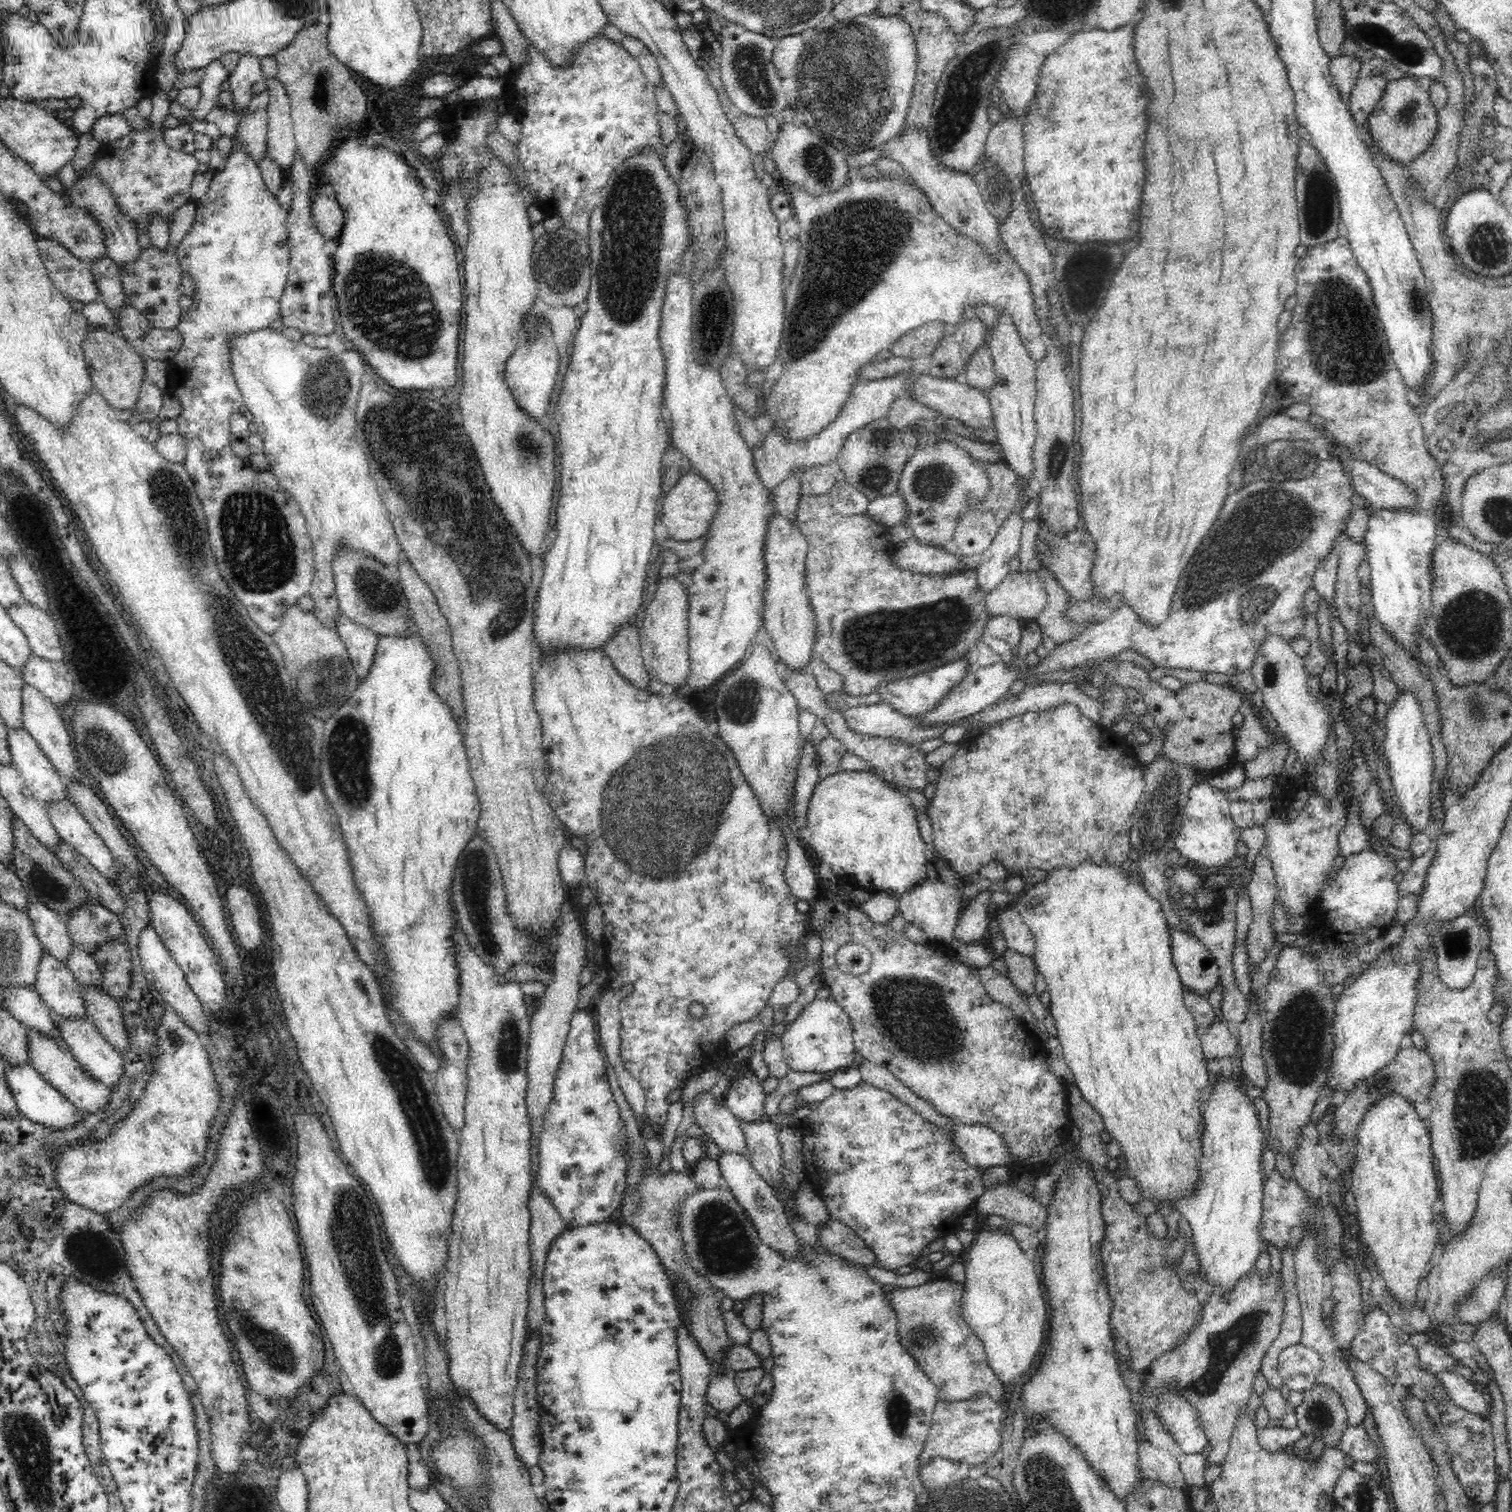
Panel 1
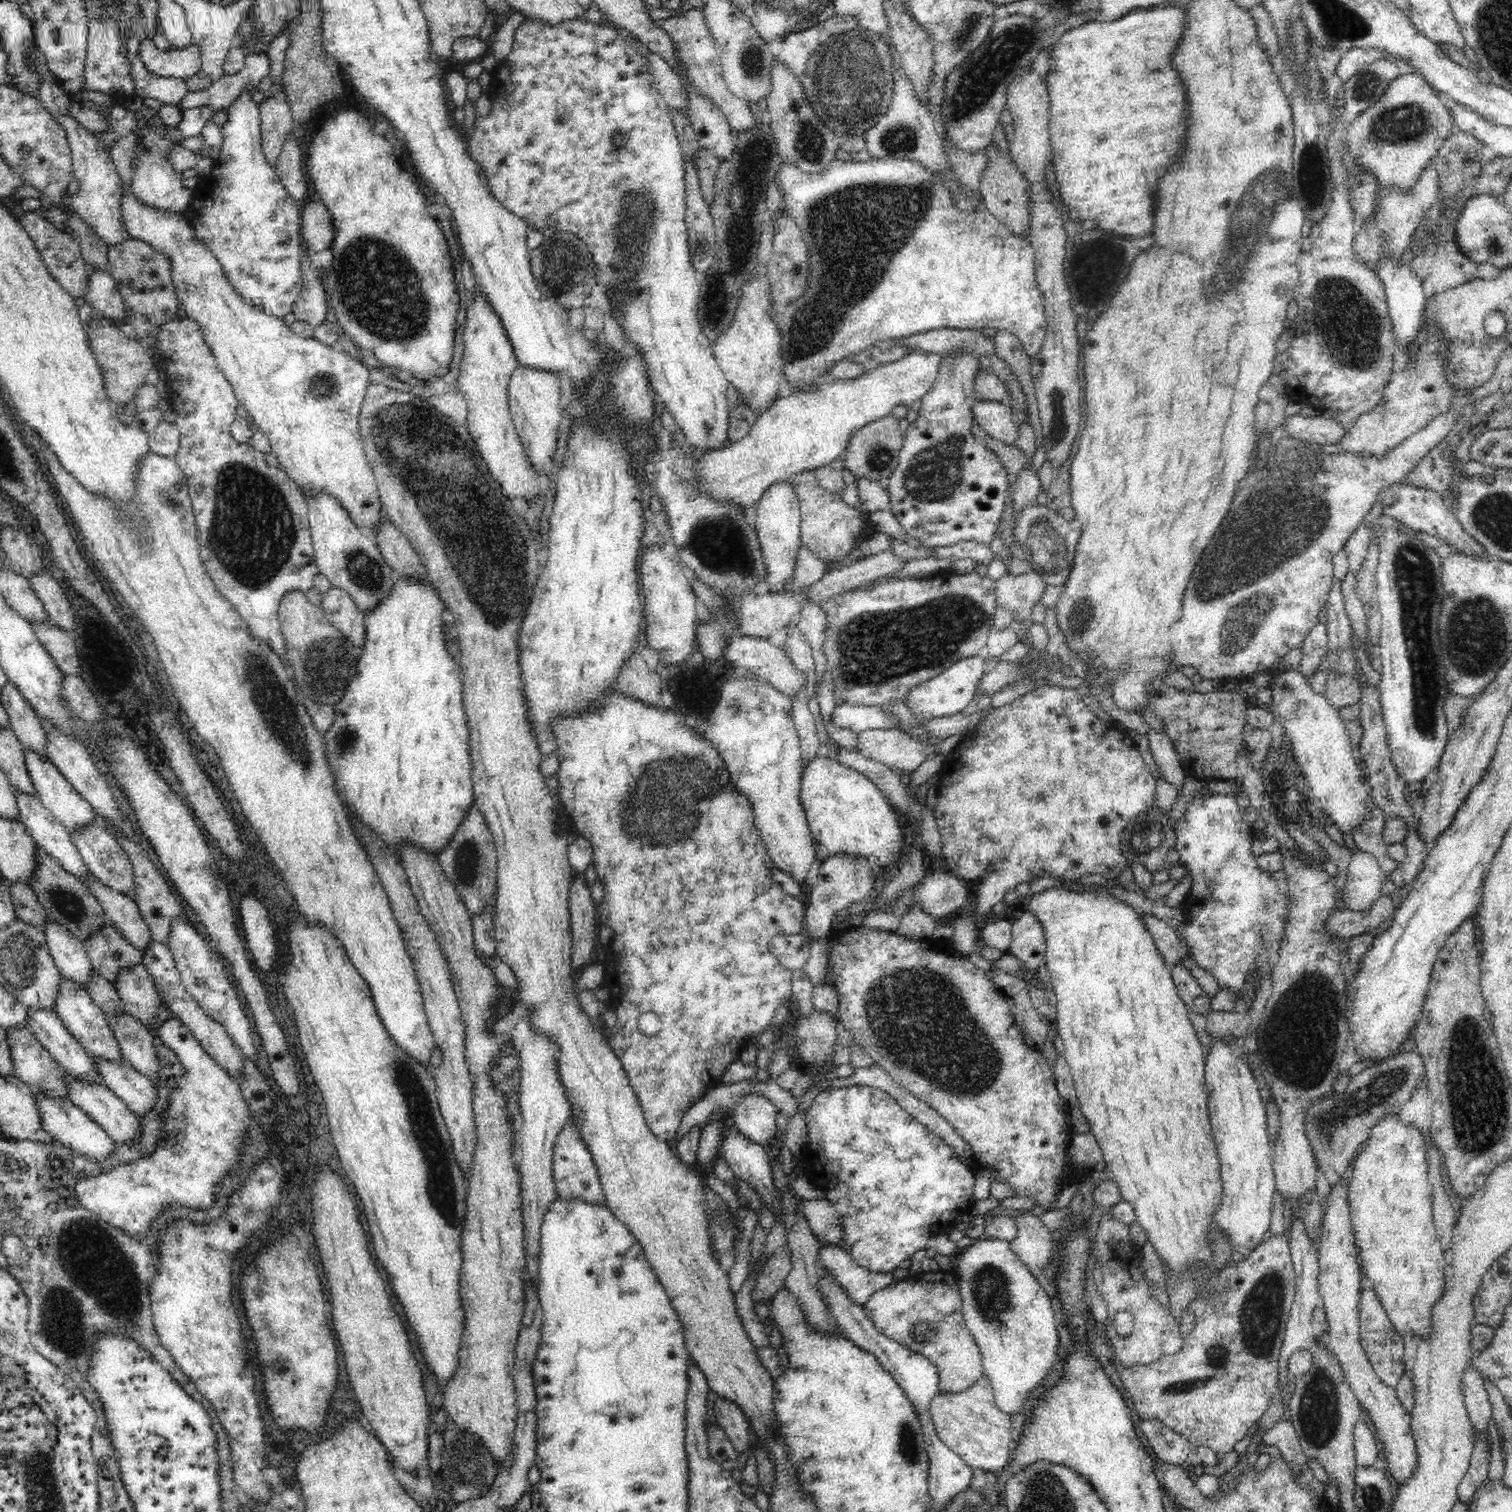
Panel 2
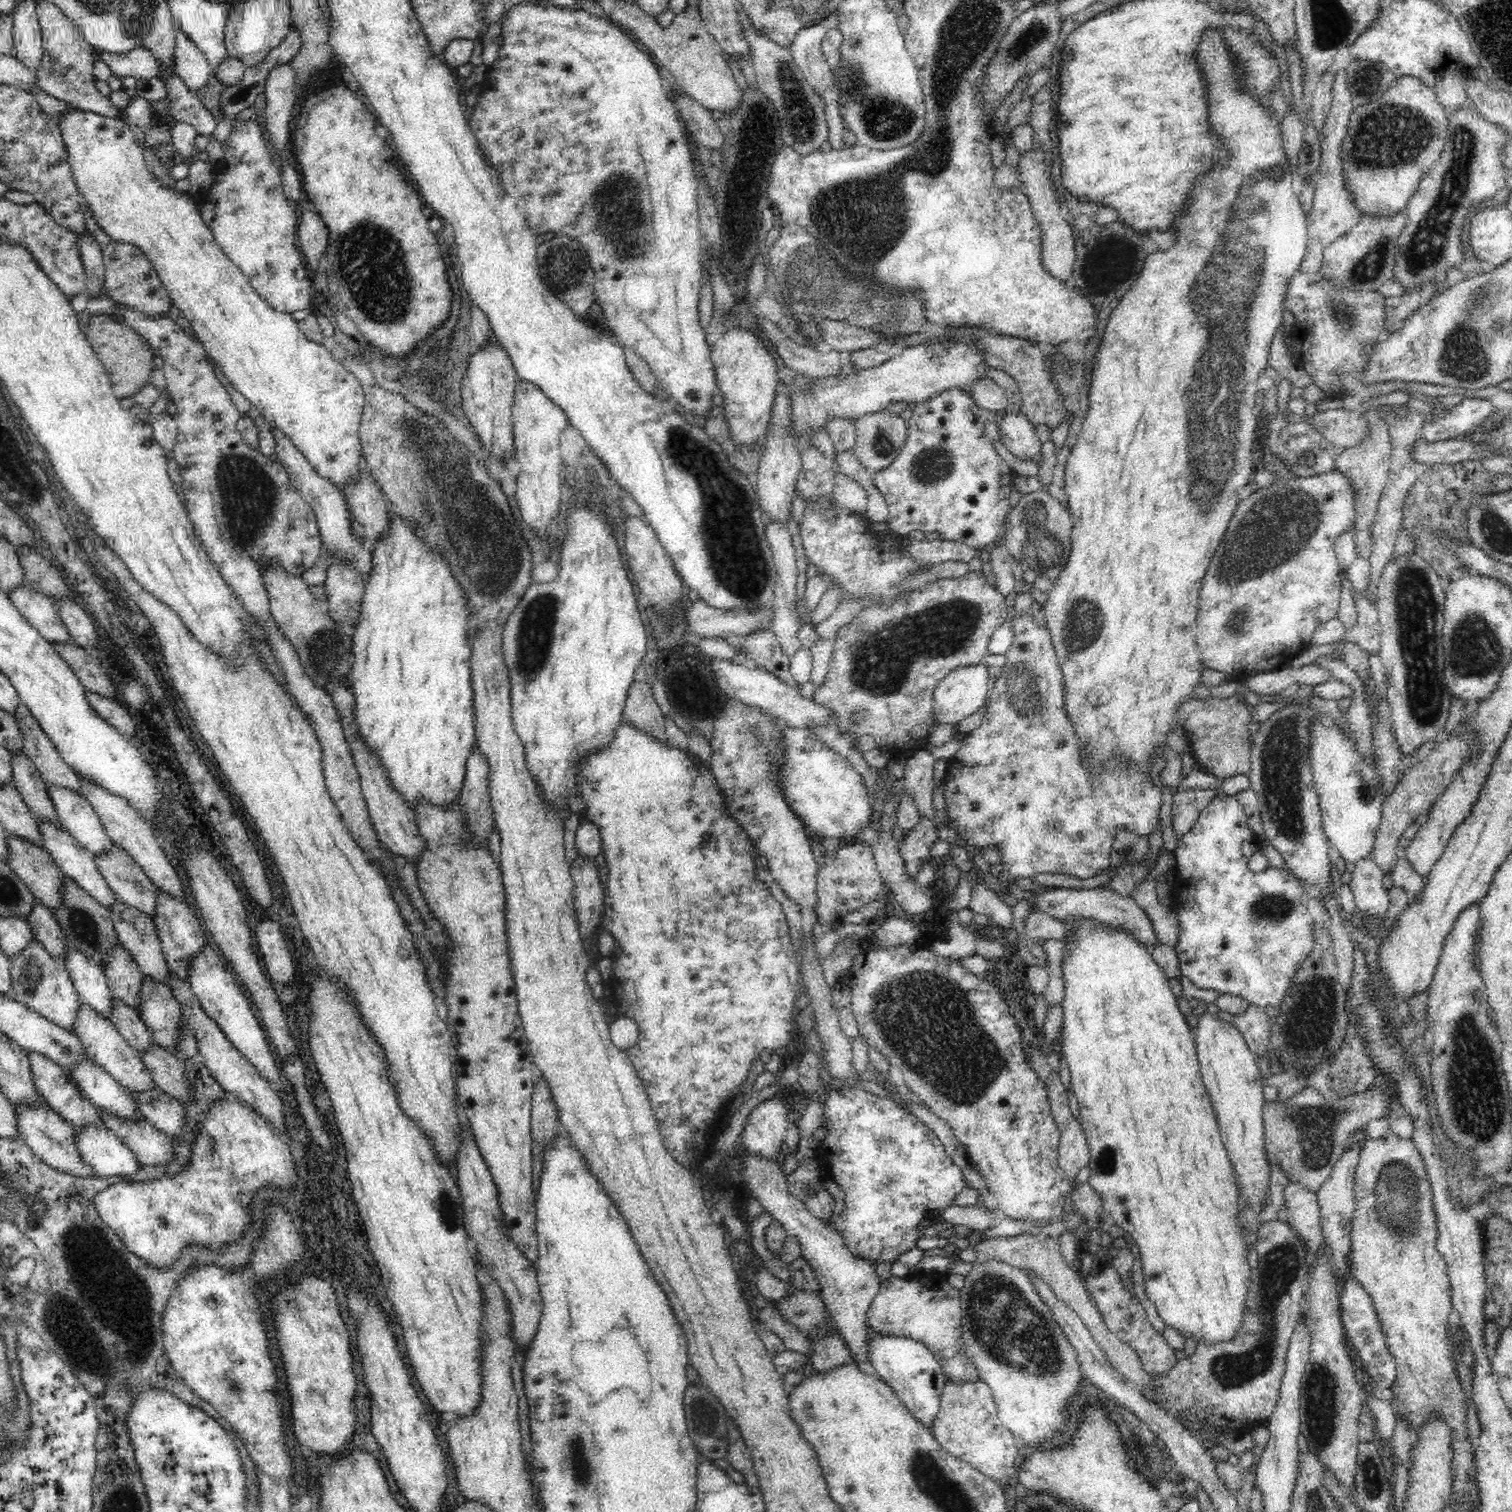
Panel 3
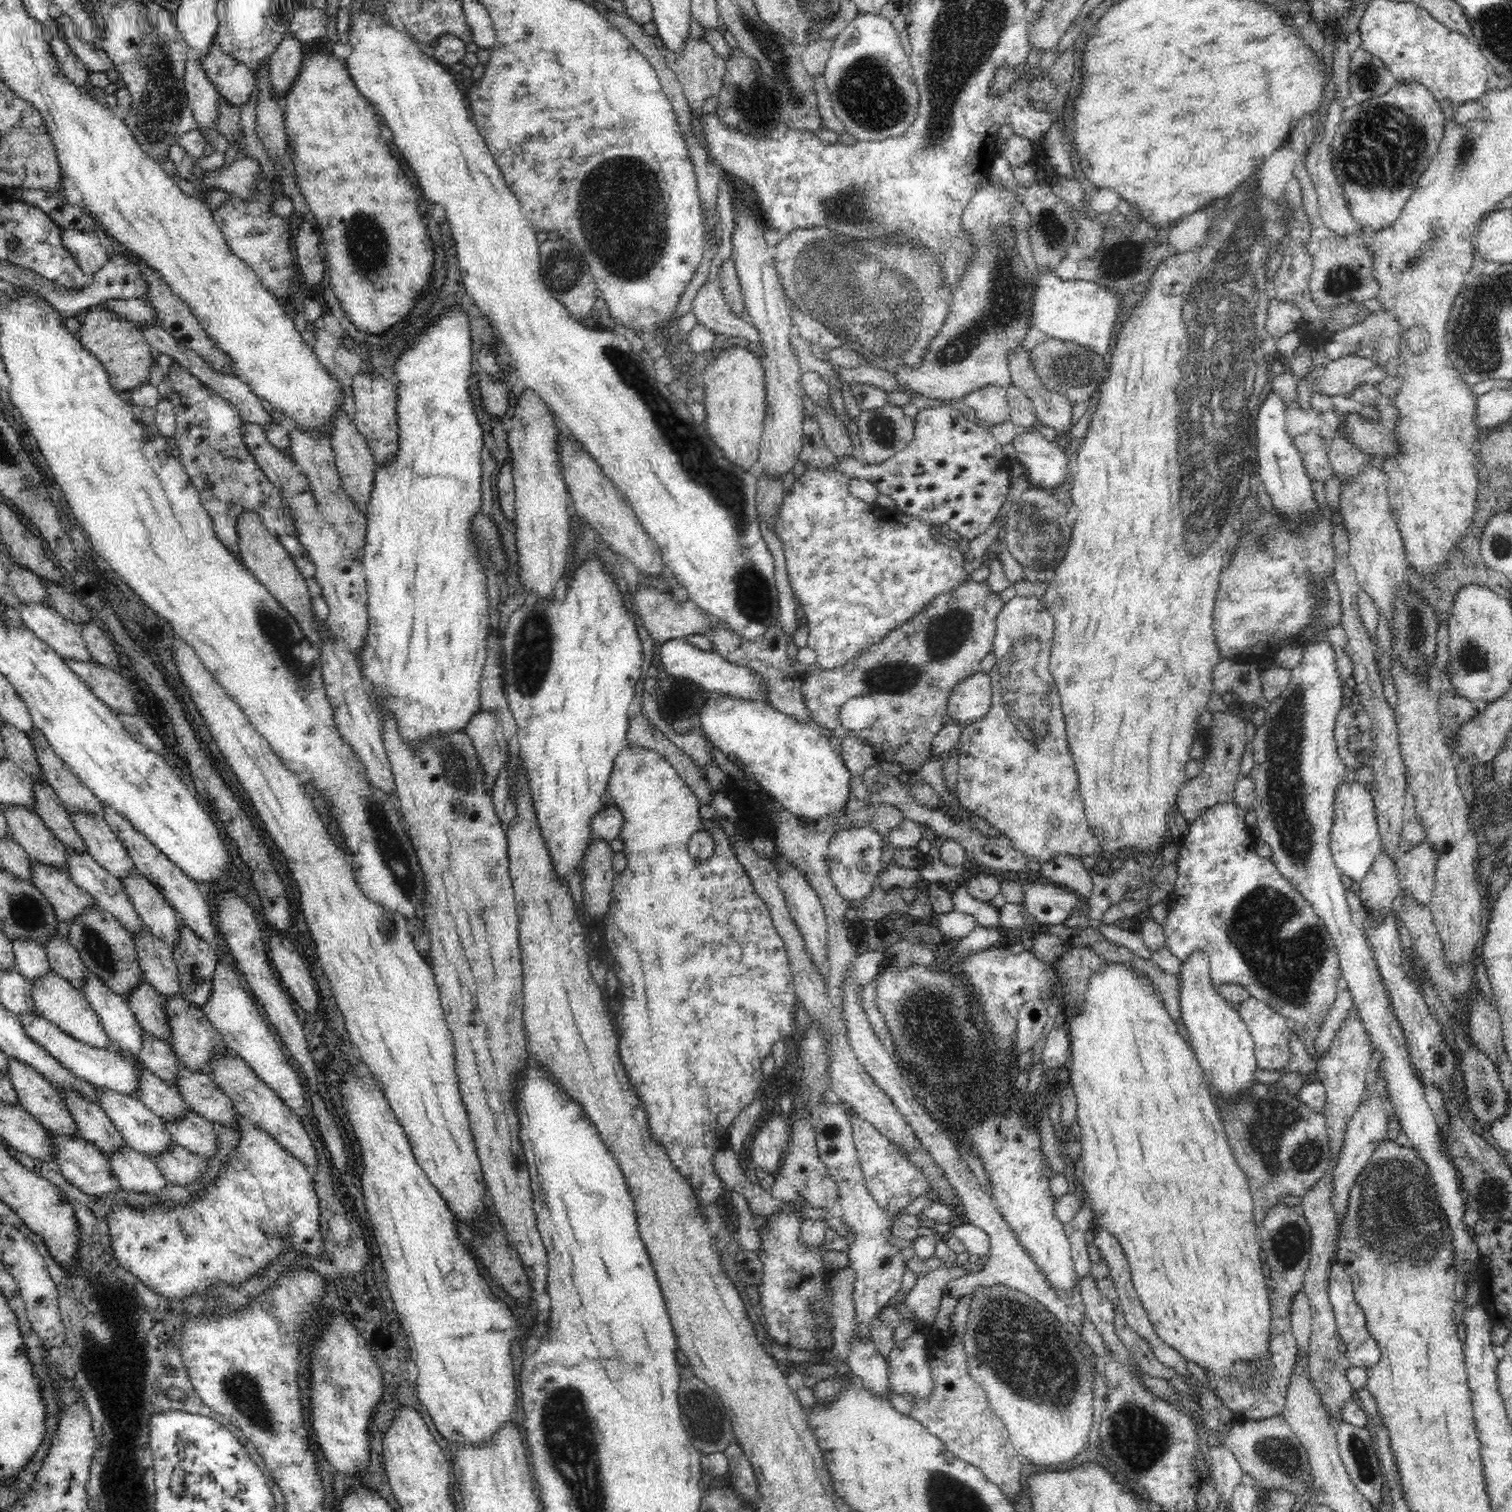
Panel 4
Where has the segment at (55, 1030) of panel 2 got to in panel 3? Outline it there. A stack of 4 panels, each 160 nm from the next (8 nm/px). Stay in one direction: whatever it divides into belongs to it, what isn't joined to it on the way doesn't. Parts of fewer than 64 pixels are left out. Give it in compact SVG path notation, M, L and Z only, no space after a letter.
M78 1060L68 1074L80 1092L99 1110L127 1120L143 1118L138 1113L135 1094L123 1087L94 1060Z

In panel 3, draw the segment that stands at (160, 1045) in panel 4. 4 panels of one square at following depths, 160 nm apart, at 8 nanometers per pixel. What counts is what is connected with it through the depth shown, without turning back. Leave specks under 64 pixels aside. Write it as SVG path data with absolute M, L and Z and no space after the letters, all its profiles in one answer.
M114 1000L112 1010L110 1010L110 1020L127 1040L127 1043L139 1053L150 1048L153 1040L148 1028L131 1006Z

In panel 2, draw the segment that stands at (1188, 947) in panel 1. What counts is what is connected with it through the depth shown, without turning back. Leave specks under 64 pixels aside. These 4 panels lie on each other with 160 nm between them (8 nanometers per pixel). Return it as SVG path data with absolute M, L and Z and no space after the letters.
M1151 913L1140 915L1146 930L1154 937L1158 952L1164 957L1169 966L1181 964L1182 958L1189 955L1189 950L1180 938L1175 925L1167 920L1157 919Z

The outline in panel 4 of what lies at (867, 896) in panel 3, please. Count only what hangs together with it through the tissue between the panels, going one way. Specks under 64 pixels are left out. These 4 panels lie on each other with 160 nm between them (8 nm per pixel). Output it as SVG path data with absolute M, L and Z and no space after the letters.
M854 827L854 830L840 830L832 836L830 848L826 857L829 861L832 882L840 898L851 906L863 901L870 894L875 880L881 872L879 865L882 854L884 836L880 835L874 828Z

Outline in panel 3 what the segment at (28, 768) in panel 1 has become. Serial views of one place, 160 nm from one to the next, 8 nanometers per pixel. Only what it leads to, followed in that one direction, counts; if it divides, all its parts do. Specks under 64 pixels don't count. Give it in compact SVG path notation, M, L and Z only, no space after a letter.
M48 785L48 795L54 801L61 827L66 829L92 857L113 848L101 818L82 793Z

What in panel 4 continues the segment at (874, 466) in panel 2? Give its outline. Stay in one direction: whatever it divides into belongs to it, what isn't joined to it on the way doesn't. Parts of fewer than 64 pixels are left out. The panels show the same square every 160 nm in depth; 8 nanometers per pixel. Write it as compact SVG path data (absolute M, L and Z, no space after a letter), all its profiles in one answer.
M890 403L880 408L862 411L856 421L861 441L859 455L868 464L882 464L882 461L906 448L915 432L914 417L907 416L901 407L890 405Z

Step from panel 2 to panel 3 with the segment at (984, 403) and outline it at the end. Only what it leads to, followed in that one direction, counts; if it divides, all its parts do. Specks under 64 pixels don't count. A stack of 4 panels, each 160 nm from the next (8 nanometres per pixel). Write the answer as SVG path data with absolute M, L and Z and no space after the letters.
M1010 409L992 416L991 419L998 423L1000 441L1012 454L1040 465L1044 444L1038 438L1035 424L1032 424L1024 414L1016 414Z

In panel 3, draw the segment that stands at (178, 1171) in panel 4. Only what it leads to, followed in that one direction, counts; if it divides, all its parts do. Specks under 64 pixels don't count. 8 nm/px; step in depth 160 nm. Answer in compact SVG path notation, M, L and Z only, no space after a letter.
M99 1110L98 1115L106 1128L114 1131L126 1146L134 1152L136 1159L145 1166L168 1164L174 1158L174 1142L165 1132L158 1130L144 1118L127 1120Z

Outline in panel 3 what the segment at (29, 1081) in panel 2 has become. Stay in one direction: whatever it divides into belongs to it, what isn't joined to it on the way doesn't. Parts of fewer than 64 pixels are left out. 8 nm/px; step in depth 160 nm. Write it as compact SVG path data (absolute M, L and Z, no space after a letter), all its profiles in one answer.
M30 1052L30 1070L32 1071L32 1081L38 1089L46 1104L54 1112L57 1112L66 1122L73 1124L75 1127L82 1126L101 1126L105 1127L102 1117L98 1115L98 1107L94 1106L78 1089L78 1085L70 1078L69 1074L53 1060L39 1052Z

